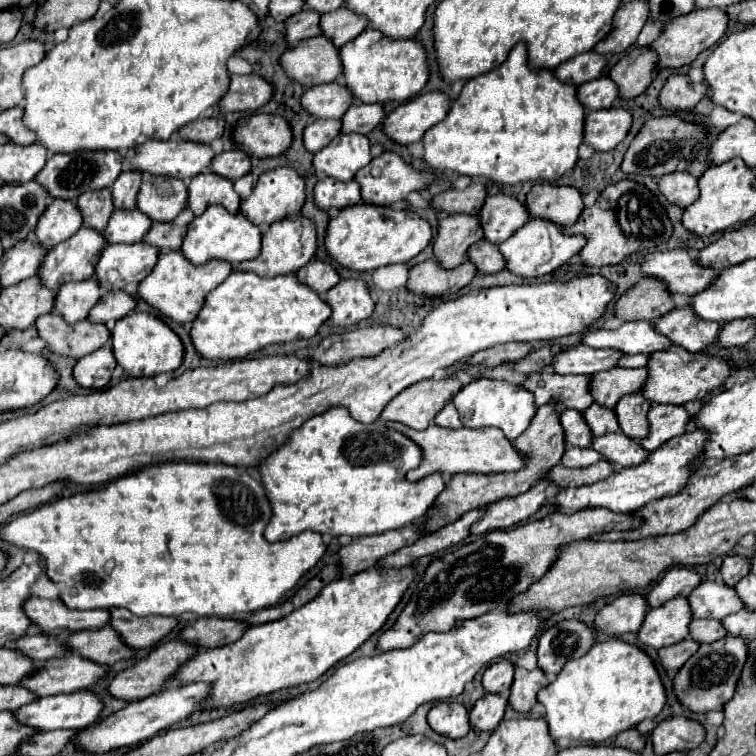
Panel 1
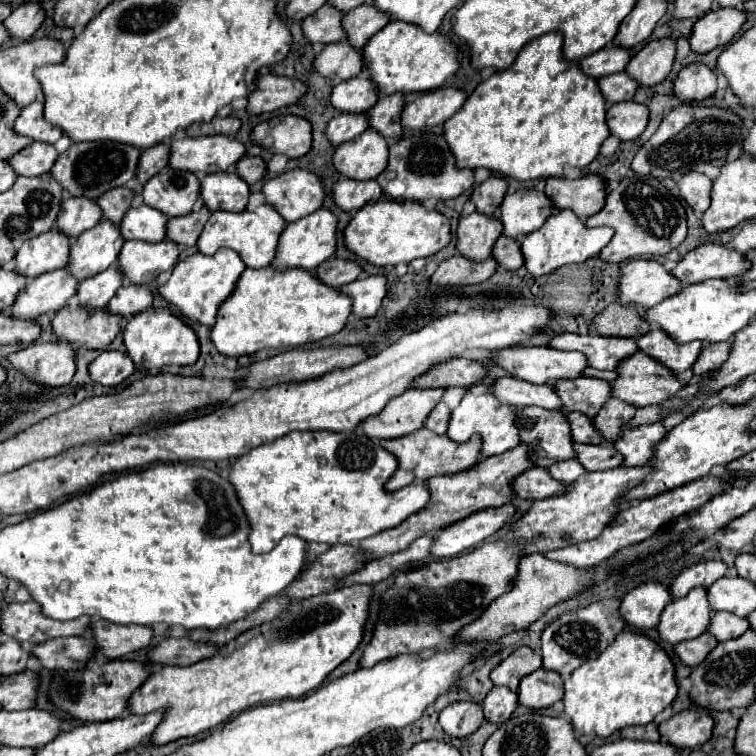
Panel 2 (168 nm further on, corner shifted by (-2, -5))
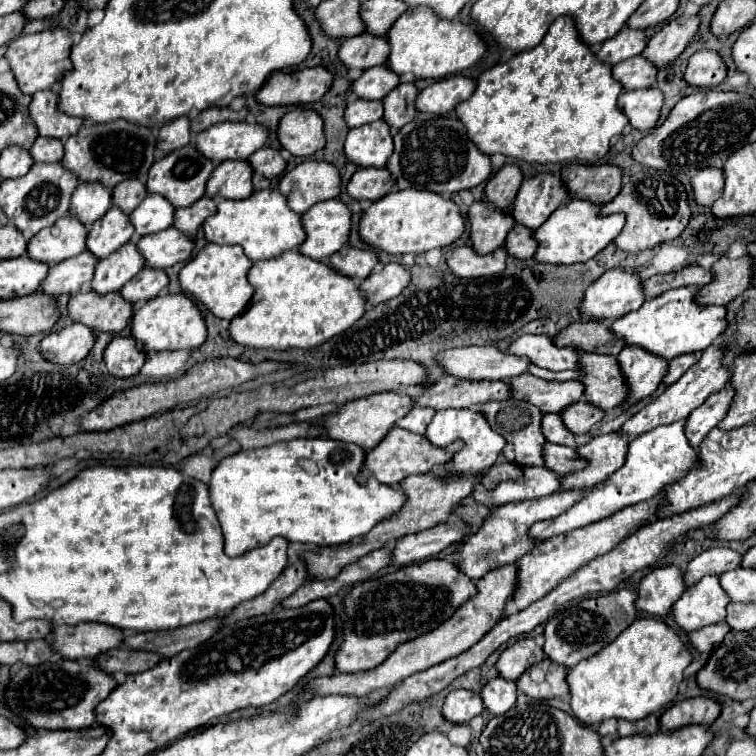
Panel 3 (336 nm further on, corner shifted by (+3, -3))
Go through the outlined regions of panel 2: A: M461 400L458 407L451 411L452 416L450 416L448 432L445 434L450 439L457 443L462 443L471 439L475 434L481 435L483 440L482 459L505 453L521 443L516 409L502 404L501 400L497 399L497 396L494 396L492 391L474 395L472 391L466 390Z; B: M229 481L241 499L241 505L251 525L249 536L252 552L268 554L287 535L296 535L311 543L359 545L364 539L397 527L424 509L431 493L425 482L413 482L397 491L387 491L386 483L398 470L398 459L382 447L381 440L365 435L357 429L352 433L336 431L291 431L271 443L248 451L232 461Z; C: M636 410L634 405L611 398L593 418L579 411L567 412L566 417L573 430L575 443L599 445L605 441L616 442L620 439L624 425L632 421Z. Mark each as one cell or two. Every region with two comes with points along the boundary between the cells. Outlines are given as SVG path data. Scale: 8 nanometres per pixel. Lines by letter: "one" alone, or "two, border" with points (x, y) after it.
A: one
B: one
C: two, border (593, 418), (593, 424), (605, 440)

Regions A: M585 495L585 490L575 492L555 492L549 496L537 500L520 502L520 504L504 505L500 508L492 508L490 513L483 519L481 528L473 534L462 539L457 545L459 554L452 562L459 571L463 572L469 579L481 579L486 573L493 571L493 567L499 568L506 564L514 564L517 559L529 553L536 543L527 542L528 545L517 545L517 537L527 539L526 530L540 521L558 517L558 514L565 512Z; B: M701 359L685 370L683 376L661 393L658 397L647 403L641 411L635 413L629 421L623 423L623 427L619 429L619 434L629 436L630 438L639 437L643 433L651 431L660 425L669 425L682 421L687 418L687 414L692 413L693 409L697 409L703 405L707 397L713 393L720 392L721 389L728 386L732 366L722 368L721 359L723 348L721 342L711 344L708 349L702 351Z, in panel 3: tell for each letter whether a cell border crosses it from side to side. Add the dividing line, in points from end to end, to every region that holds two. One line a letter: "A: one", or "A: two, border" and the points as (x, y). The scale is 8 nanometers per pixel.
A: one
B: one

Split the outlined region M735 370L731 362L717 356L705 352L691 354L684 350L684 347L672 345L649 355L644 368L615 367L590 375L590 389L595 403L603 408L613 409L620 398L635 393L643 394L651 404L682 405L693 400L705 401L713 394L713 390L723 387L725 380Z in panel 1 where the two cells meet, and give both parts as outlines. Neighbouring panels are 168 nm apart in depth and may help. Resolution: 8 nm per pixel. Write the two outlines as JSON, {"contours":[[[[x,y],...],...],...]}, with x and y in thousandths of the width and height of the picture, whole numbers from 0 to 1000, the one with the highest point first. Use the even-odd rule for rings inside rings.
{"contours":[[[[889,456],[858,470],[854,480],[856,504],[845,520],[861,534],[902,536],[917,529],[933,530],[943,521],[943,516],[956,512],[959,503],[972,489],[967,479],[948,471],[933,466],[914,468],[905,463],[905,459]]],[[[813,485],[807,489],[780,496],[782,522],[787,533],[798,540],[811,541],[815,532],[828,522],[845,520],[856,504],[852,487],[825,488]]]]}

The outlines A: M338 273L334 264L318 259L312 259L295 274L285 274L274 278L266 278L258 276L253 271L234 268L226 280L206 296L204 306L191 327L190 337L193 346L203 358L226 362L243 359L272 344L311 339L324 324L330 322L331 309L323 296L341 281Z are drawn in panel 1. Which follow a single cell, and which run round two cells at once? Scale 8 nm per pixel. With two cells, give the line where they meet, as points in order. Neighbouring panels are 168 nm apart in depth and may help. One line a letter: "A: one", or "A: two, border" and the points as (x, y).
A: two, border (294, 275), (308, 285), (322, 297)

